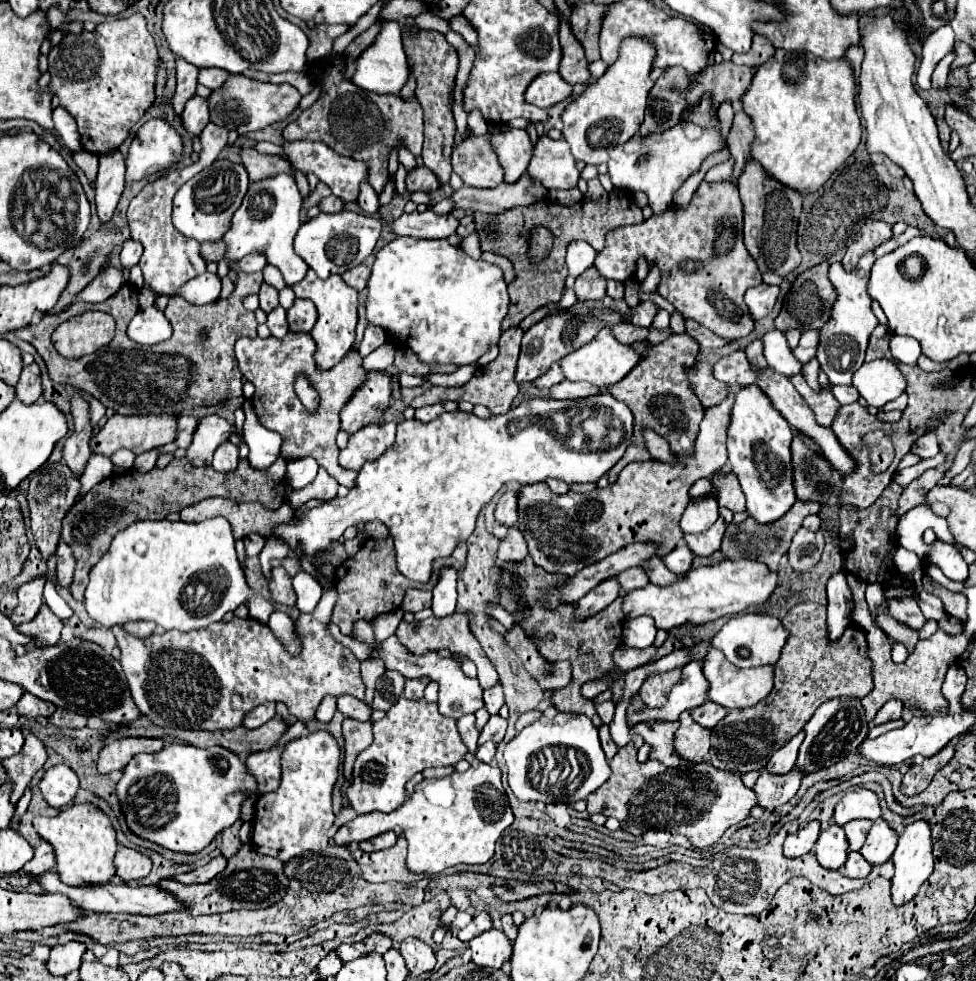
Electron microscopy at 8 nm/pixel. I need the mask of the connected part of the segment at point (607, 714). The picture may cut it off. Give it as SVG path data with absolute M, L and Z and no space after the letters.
M597 702L597 704L595 704L595 710L597 710L597 714L601 716L601 720L603 720L605 724L611 724L613 712L615 712L615 704L613 704L613 702Z

